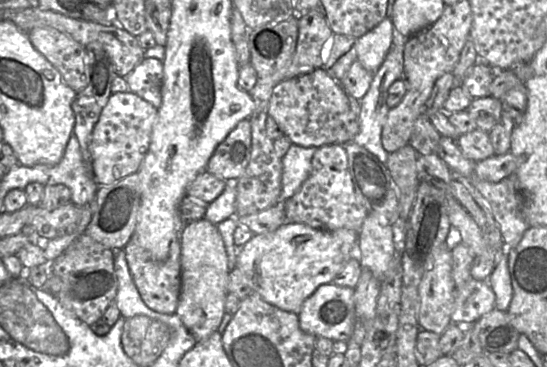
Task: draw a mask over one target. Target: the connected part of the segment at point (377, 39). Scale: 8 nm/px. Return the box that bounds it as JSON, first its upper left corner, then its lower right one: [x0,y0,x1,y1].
[356,17,393,73]

